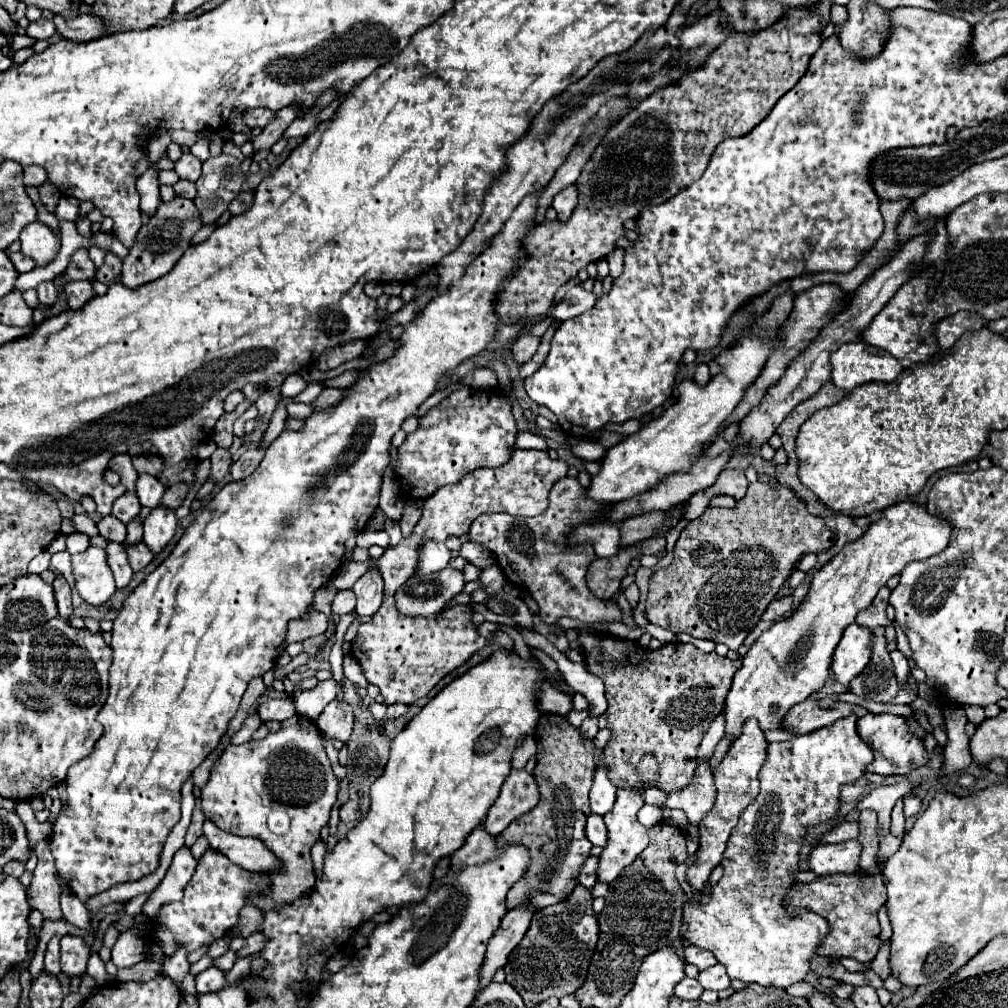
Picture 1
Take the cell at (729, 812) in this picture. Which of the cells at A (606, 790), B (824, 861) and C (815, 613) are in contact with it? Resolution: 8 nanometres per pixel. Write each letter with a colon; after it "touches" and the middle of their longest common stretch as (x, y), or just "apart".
A: apart
B: apart
C: touches (745, 722)

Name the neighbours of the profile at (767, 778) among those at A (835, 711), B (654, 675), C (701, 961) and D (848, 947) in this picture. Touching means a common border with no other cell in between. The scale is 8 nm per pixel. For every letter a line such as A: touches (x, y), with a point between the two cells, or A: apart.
A: touches (828, 725)
B: apart
C: touches (707, 950)
D: touches (812, 911)

